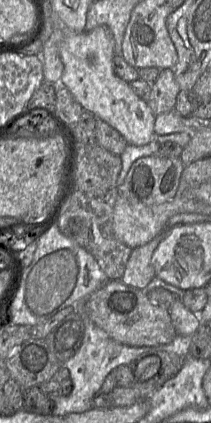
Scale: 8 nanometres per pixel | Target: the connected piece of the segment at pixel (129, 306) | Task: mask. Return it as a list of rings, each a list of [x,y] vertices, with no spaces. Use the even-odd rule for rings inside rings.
[[[108,281],[86,299],[86,313],[92,322],[113,340],[132,347],[158,347],[167,345],[177,331],[169,311],[153,304],[144,290],[120,281]]]

